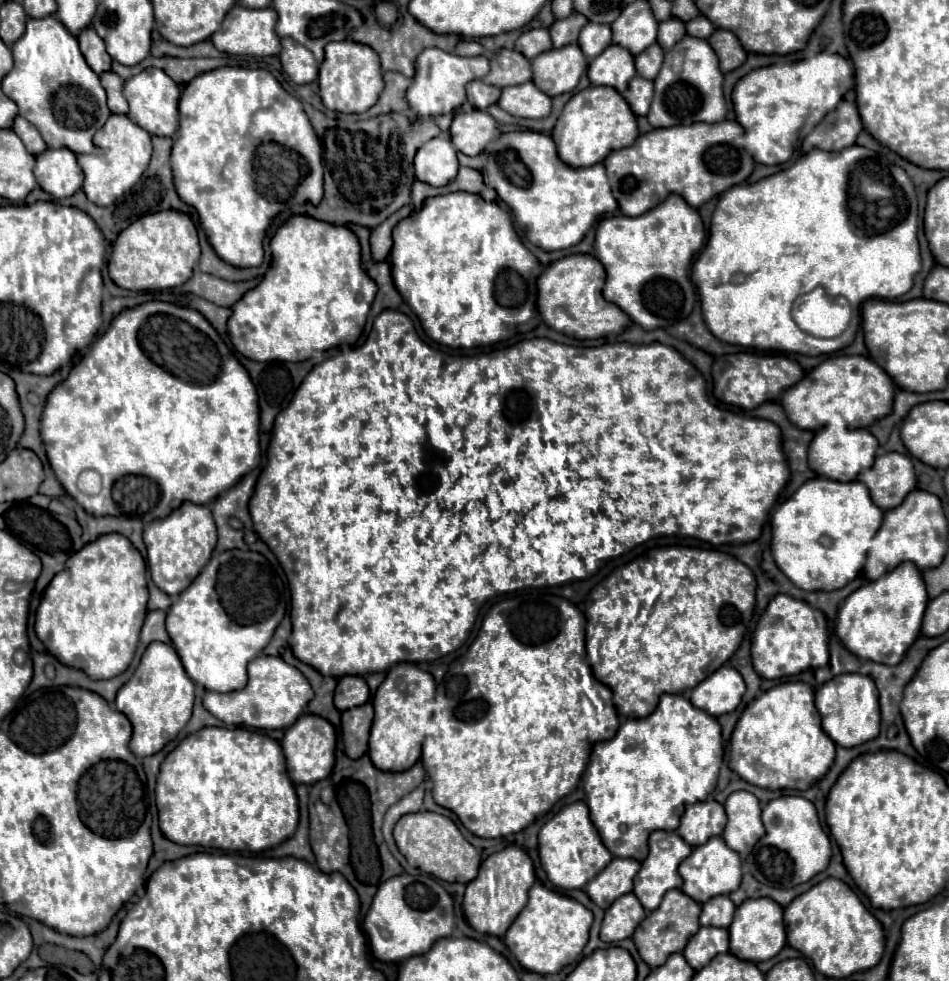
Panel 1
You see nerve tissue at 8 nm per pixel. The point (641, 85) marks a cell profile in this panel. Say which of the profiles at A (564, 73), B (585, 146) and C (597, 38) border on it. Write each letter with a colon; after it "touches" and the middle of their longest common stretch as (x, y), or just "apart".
A: apart
B: touches (628, 105)
C: apart

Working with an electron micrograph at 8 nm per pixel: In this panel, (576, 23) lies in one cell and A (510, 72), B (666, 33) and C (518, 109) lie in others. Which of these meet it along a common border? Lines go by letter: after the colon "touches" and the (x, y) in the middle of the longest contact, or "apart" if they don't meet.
A: apart
B: apart
C: apart

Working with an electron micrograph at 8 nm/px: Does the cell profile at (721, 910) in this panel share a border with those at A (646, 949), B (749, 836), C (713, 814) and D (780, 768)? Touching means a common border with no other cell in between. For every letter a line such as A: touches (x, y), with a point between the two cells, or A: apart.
A: touches (699, 915)
B: apart
C: apart
D: apart

